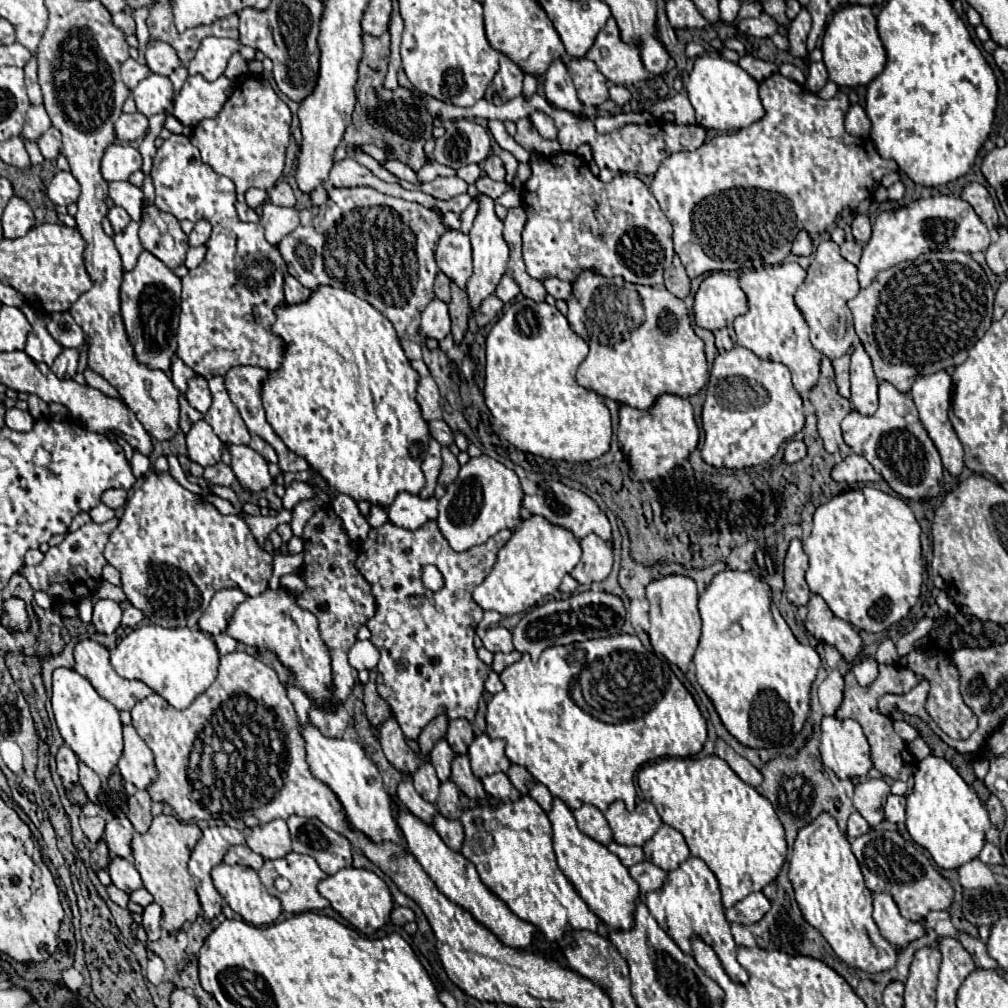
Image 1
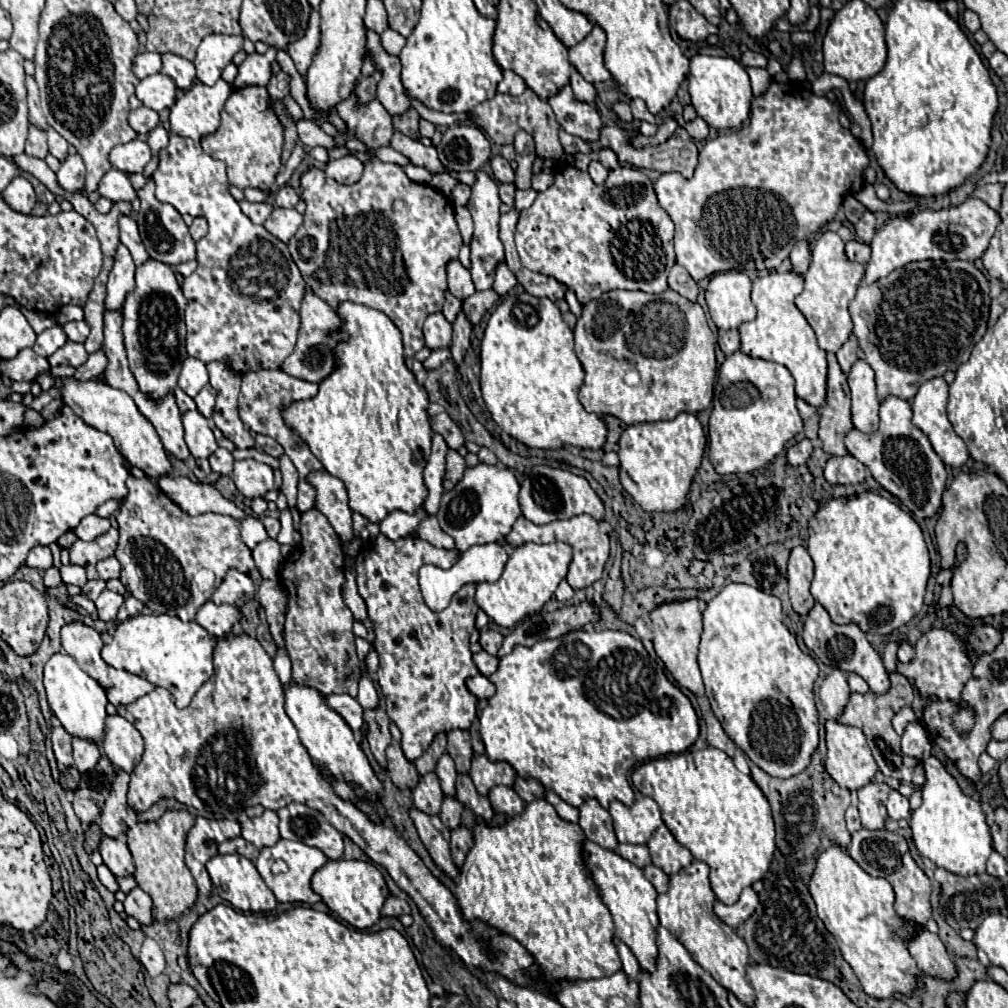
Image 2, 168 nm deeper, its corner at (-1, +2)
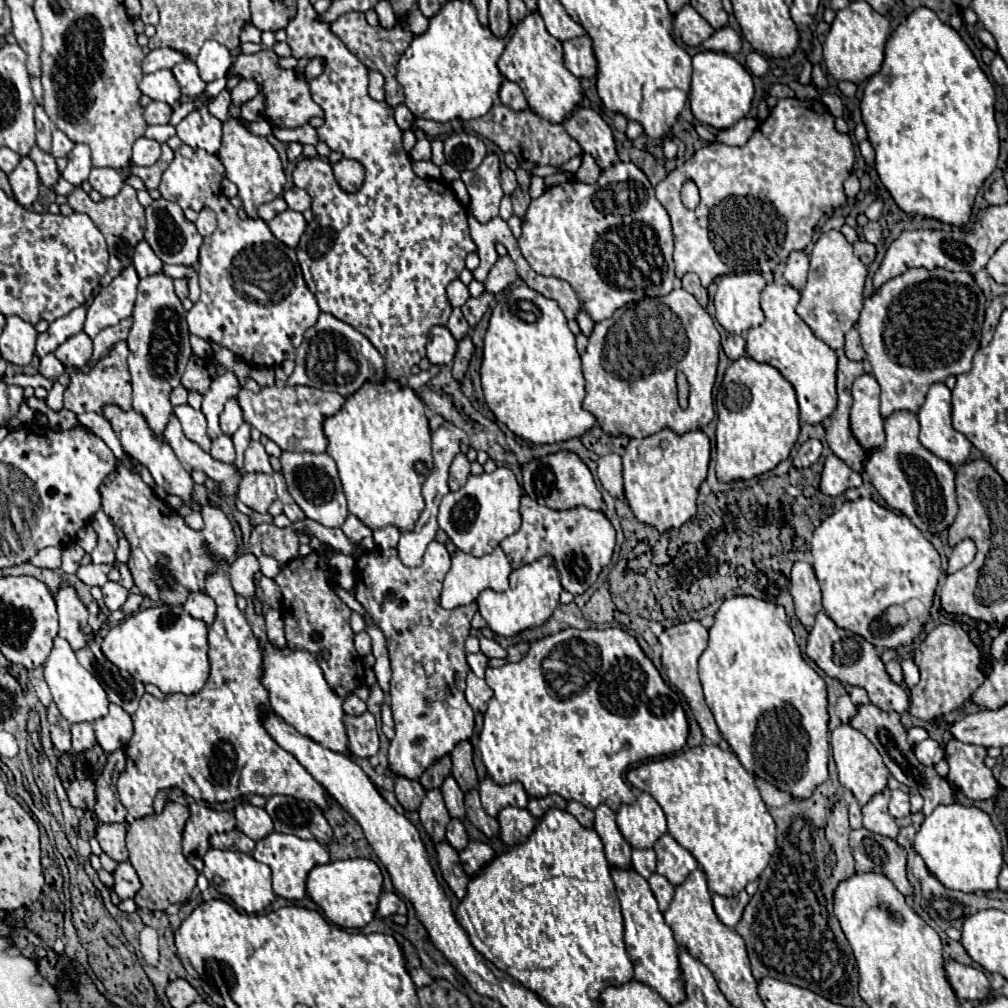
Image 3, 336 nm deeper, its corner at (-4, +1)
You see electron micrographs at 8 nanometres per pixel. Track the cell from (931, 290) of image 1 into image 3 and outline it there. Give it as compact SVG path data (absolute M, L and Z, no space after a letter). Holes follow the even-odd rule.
M909 268L909 272L891 278L865 298L857 332L873 374L861 374L855 380L851 408L851 430L865 450L885 442L885 416L893 410L917 412L931 384L971 370L971 358L981 342L985 302L983 290L969 272L949 272L945 268Z

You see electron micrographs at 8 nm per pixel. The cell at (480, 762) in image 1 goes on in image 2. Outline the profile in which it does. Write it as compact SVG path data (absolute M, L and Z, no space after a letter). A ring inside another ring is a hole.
M478 755L472 759L470 777L480 795L488 795L492 787L506 785L512 787L516 781L516 771L508 763L492 763L486 755Z

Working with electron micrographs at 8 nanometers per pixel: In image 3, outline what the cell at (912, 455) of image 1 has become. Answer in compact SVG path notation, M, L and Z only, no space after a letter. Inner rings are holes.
M895 410L885 418L887 440L873 454L867 454L863 472L881 494L881 498L893 508L905 514L921 532L937 534L955 520L957 500L955 500L955 474L951 466L937 458L933 452L923 448L919 442L919 420L915 412Z

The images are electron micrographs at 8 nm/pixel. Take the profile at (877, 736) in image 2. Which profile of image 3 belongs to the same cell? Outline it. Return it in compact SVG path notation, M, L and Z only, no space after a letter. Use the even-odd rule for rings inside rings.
M861 704L861 706L857 708L857 714L851 718L849 724L851 724L853 728L857 728L859 732L863 732L863 734L871 740L871 744L873 744L873 746L879 750L879 754L883 756L883 762L885 762L887 770L891 772L891 776L893 776L897 782L909 786L911 790L915 790L915 792L919 792L919 794L923 796L923 800L925 800L923 814L925 814L925 816L931 814L933 808L939 806L939 804L951 804L951 802L955 802L953 792L951 792L947 780L941 778L933 768L923 766L923 764L915 758L913 746L907 742L905 728L903 728L903 724L901 724L901 714L897 714L897 712L885 712L885 710L877 708L875 704Z

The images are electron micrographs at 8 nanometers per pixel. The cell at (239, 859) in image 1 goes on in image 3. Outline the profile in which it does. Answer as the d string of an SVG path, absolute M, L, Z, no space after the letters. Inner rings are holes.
M237 829L222 833L221 837L222 840L219 840L219 834L211 836L209 839L211 847L222 850L238 850L245 854L251 854L255 848L255 842Z

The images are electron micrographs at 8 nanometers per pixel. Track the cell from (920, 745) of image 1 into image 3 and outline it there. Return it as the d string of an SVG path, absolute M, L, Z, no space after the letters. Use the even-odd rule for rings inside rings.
M911 726L911 728L907 730L907 740L909 740L911 746L917 746L919 742L923 742L923 740L927 740L927 738L929 738L929 734L927 734L927 730L921 728L921 726Z

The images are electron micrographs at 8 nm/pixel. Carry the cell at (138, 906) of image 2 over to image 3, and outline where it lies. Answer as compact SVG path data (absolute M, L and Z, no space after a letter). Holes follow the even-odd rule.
M129 862L119 864L115 874L113 874L113 878L115 878L115 892L117 892L119 900L135 898L135 894L141 890L139 876L137 876L135 868Z

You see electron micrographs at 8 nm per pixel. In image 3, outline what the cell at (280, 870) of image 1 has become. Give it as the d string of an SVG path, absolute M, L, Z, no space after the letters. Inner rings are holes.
M273 832L267 838L259 840L255 850L253 850L253 858L257 862L263 862L271 868L273 872L273 890L277 896L287 898L287 900L301 900L307 894L307 876L309 872L317 866L317 864L329 864L329 852L323 844L319 844L317 840L301 840L293 834L279 834Z

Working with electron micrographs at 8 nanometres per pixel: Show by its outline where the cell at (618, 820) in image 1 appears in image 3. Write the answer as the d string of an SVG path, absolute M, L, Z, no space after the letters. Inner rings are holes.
M641 794L635 804L623 804L617 810L617 826L633 848L653 848L657 838L667 832L661 806L649 794Z

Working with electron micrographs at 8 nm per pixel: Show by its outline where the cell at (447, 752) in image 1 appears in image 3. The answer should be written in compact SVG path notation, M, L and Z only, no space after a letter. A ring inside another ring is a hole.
M447 776L443 786L441 786L447 810L453 818L465 818L465 808L463 808L463 790L459 788L459 784L455 782L453 776Z

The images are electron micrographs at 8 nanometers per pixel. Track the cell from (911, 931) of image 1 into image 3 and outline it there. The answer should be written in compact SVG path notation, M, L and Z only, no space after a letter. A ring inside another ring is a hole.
M945 960L945 976L959 1000L983 1000L989 994L989 980L981 970Z

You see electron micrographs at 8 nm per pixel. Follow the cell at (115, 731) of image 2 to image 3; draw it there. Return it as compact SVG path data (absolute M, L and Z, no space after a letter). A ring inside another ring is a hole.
M109 704L109 714L93 722L95 736L99 746L109 754L117 752L117 748L125 750L133 736L131 716L117 704Z

